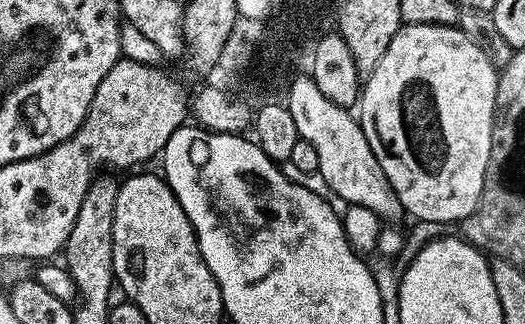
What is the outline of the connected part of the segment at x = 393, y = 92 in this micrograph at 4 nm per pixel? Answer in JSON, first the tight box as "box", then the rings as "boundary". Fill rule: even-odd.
{"box":[358,24,498,223],"boundary":[[[407,24],[401,25],[400,31],[390,40],[390,48],[386,48],[382,60],[378,60],[378,68],[367,75],[363,83],[360,100],[358,103],[358,121],[362,132],[366,132],[366,140],[370,140],[370,148],[382,164],[382,172],[386,172],[386,180],[394,188],[398,200],[404,205],[409,215],[421,218],[424,222],[456,222],[463,223],[474,212],[474,208],[480,199],[482,184],[486,176],[486,168],[490,160],[490,144],[492,143],[492,117],[496,114],[496,80],[498,77],[497,67],[474,44],[474,40],[467,38],[456,26],[435,26],[434,24]]]}

